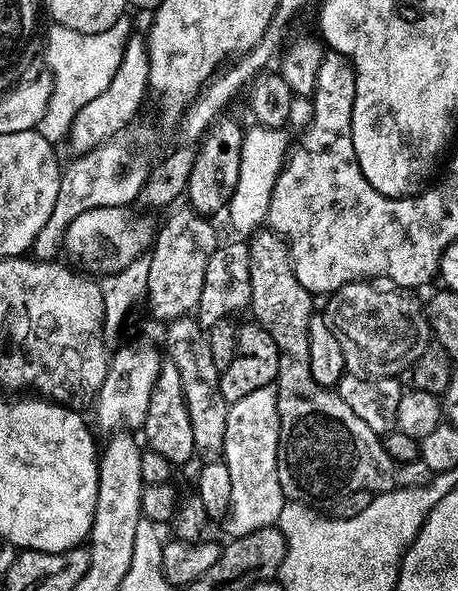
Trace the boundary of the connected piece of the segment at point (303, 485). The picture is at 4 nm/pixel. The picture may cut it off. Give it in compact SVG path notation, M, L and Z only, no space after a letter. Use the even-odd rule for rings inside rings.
M261 229L256 232L248 240L249 256L251 257L251 301L248 310L253 311L252 318L263 329L267 329L267 333L271 333L271 337L275 337L275 345L279 349L279 369L277 370L277 378L275 386L277 389L277 416L281 424L279 425L279 445L277 446L277 472L281 478L281 488L285 494L286 500L295 503L304 503L306 505L318 505L317 503L332 504L334 500L343 498L345 494L358 492L360 490L369 490L374 493L382 491L392 491L395 487L394 472L395 462L387 453L387 449L382 443L382 436L376 435L367 424L351 409L351 405L347 405L347 401L343 401L343 397L337 395L336 390L331 387L319 385L319 381L315 381L315 377L311 377L311 341L309 340L309 321L315 314L313 302L314 296L307 289L303 289L303 285L299 285L299 277L295 277L295 269L293 262L289 256L289 244L285 242L282 236L278 235L272 229Z

